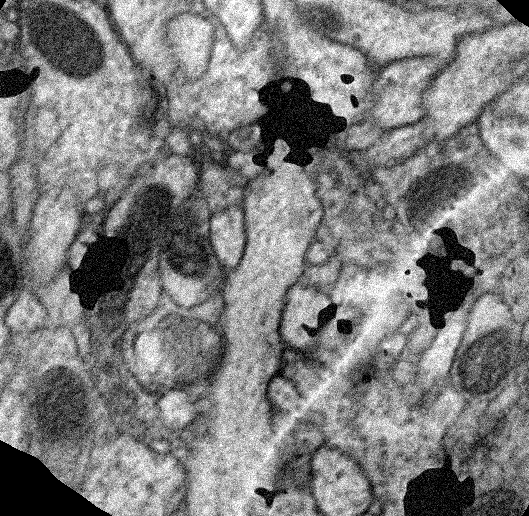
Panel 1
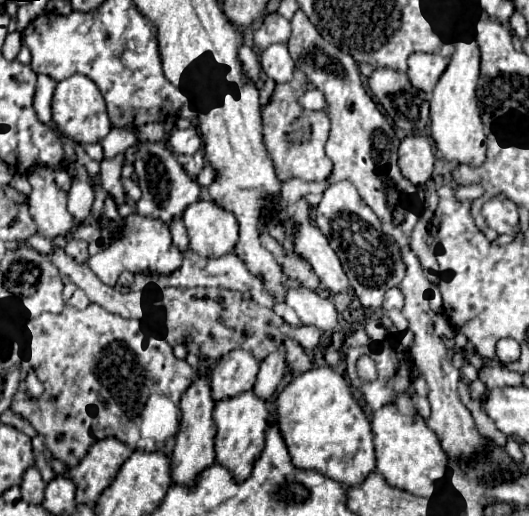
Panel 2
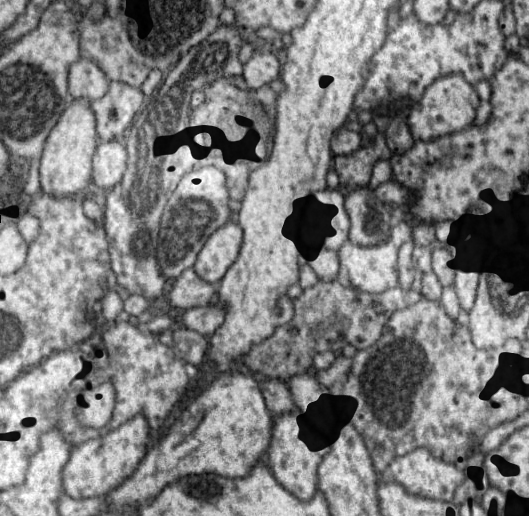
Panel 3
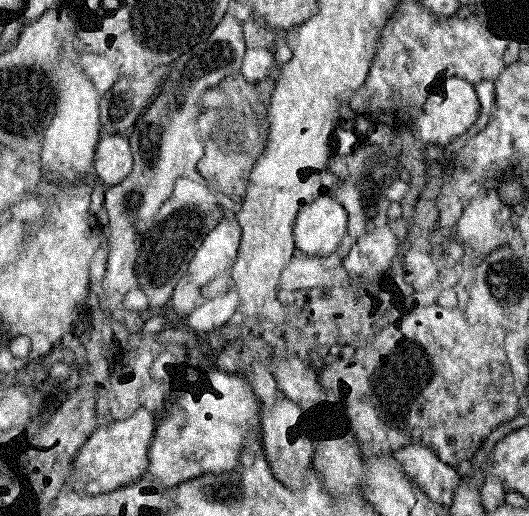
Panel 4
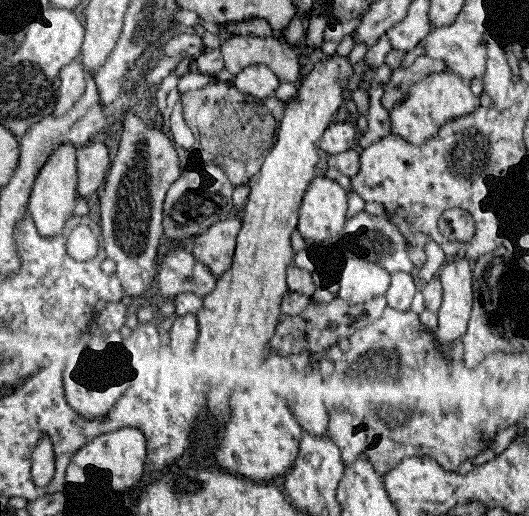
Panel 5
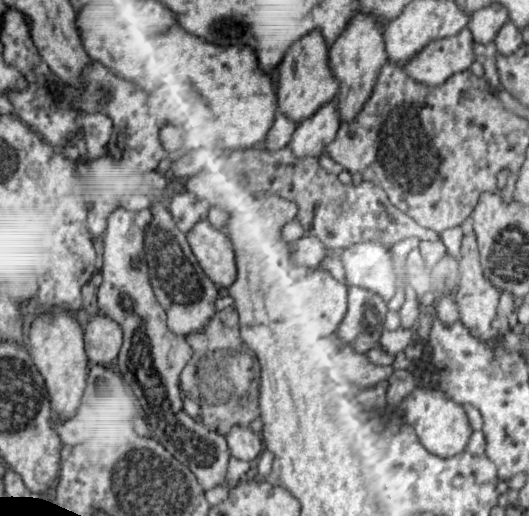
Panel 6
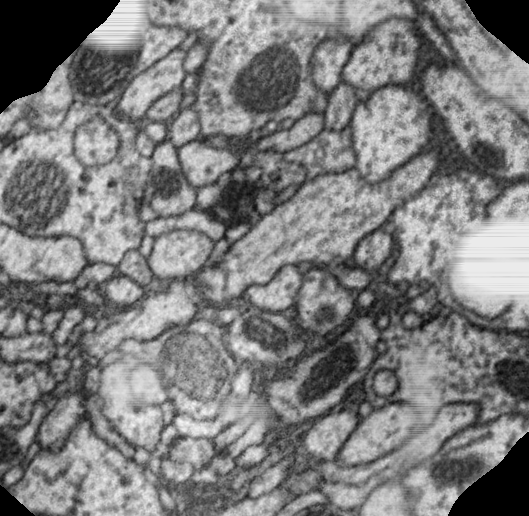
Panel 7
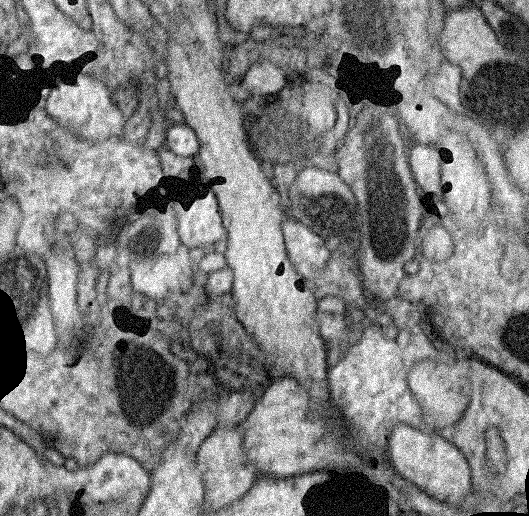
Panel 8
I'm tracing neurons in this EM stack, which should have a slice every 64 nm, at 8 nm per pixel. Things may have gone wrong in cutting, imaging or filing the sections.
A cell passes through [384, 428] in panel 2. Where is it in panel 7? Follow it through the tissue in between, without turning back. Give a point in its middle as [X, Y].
[527, 213]

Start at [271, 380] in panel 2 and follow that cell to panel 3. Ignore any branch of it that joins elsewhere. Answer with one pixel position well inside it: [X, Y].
[279, 400]

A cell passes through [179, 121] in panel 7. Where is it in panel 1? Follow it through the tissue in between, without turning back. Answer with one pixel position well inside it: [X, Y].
[395, 311]

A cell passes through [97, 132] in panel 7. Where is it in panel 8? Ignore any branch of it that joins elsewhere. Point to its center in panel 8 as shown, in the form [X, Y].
[65, 223]

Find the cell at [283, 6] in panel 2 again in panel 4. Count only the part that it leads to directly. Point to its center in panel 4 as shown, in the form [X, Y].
[242, 14]

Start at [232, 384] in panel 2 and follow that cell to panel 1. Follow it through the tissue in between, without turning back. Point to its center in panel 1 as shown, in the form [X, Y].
[397, 145]

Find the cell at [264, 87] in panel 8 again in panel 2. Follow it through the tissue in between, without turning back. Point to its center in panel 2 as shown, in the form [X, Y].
[274, 62]

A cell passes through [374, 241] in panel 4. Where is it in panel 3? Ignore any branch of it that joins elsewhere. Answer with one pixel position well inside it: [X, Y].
[373, 270]

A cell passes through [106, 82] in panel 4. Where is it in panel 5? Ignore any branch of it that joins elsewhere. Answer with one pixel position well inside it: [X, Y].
[72, 78]

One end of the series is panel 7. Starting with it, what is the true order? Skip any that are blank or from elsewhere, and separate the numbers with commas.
7, 5, 8, 1, 3, 6, 4, 2

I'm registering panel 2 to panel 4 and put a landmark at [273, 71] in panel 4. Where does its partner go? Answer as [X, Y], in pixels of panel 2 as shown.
[257, 71]

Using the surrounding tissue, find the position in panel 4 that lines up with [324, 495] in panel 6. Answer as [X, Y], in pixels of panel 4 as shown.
[344, 19]

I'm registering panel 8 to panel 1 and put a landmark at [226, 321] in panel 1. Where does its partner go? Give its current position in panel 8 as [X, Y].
[266, 176]

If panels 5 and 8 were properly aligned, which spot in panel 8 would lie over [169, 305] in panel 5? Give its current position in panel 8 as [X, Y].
[350, 306]

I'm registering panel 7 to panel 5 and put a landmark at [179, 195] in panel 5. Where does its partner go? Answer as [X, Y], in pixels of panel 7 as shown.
[280, 355]

